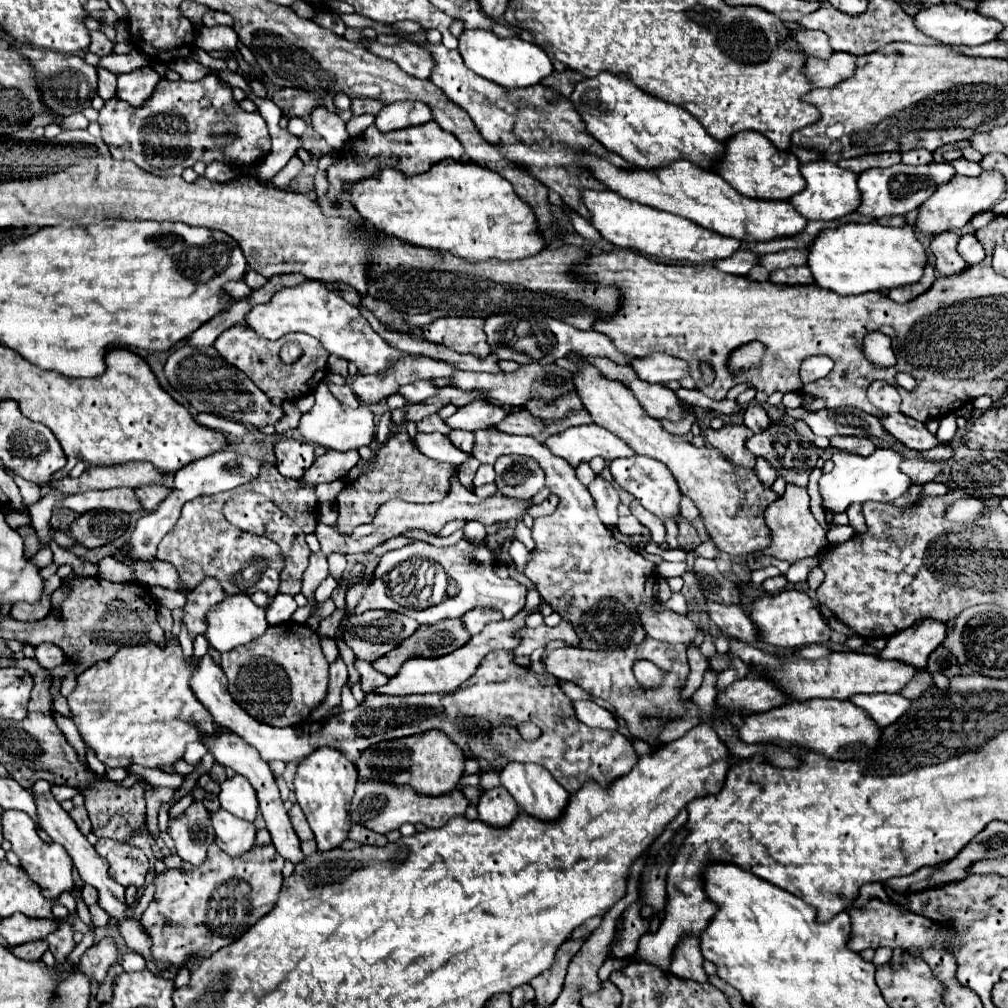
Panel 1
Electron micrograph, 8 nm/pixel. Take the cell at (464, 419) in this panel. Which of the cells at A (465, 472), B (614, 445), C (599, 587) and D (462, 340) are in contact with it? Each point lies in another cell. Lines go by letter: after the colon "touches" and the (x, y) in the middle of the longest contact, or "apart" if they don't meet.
A: apart
B: apart
C: touches (485, 428)
D: apart

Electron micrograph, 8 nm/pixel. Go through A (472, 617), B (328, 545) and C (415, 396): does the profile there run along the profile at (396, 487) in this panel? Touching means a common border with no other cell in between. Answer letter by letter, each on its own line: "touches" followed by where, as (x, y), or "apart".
A: apart
B: touches (402, 500)
C: apart

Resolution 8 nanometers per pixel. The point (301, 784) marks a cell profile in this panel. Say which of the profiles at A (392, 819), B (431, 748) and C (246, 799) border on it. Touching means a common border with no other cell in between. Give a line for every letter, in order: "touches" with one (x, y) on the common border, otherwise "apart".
A: touches (352, 799)
B: touches (357, 770)
C: apart

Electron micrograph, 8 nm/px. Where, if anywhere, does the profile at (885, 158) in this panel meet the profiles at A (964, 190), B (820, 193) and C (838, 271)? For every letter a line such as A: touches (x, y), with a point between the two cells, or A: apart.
A: apart
B: touches (847, 169)
C: apart

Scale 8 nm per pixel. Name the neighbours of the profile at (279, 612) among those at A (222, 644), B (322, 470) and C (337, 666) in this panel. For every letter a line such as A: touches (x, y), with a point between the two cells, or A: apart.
A: touches (266, 617)
B: apart
C: apart

